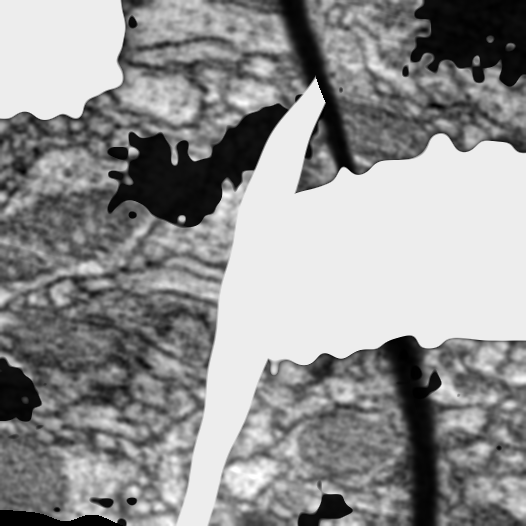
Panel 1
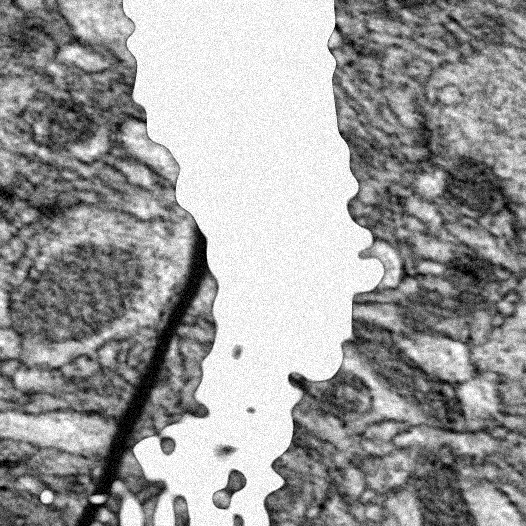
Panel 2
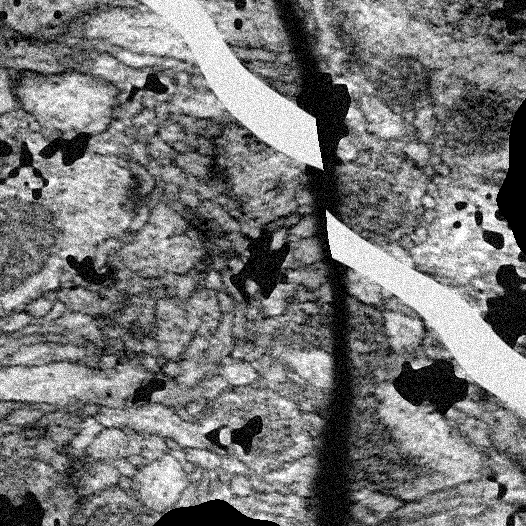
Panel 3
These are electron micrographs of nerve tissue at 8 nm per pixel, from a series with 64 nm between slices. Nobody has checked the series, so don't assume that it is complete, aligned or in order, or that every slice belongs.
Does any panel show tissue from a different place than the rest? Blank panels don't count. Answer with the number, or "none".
none

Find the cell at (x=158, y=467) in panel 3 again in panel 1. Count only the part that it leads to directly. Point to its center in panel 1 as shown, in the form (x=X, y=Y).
(x=244, y=480)

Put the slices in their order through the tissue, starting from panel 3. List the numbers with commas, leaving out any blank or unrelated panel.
3, 2, 1

